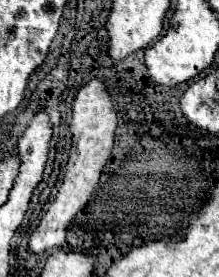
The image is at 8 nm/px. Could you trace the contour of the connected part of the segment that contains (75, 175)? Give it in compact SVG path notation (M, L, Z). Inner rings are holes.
M92 79L78 91L74 99L74 115L72 115L72 125L70 125L72 149L70 149L70 159L68 159L68 171L64 175L64 183L56 199L50 203L48 213L44 215L38 229L30 235L30 251L42 253L42 251L56 251L62 247L70 221L90 201L92 191L96 183L100 181L102 169L110 159L110 151L114 147L114 137L116 137L116 127L118 127L118 115L114 111L110 93L106 91L102 81Z

